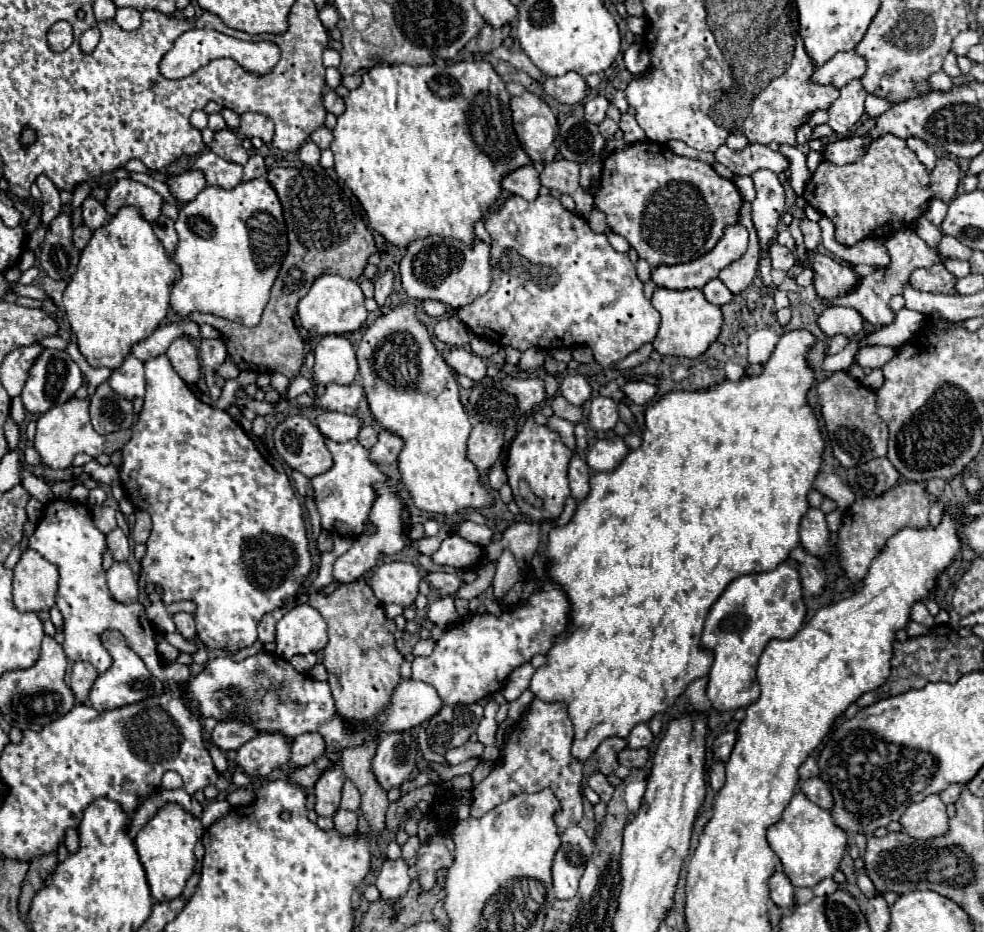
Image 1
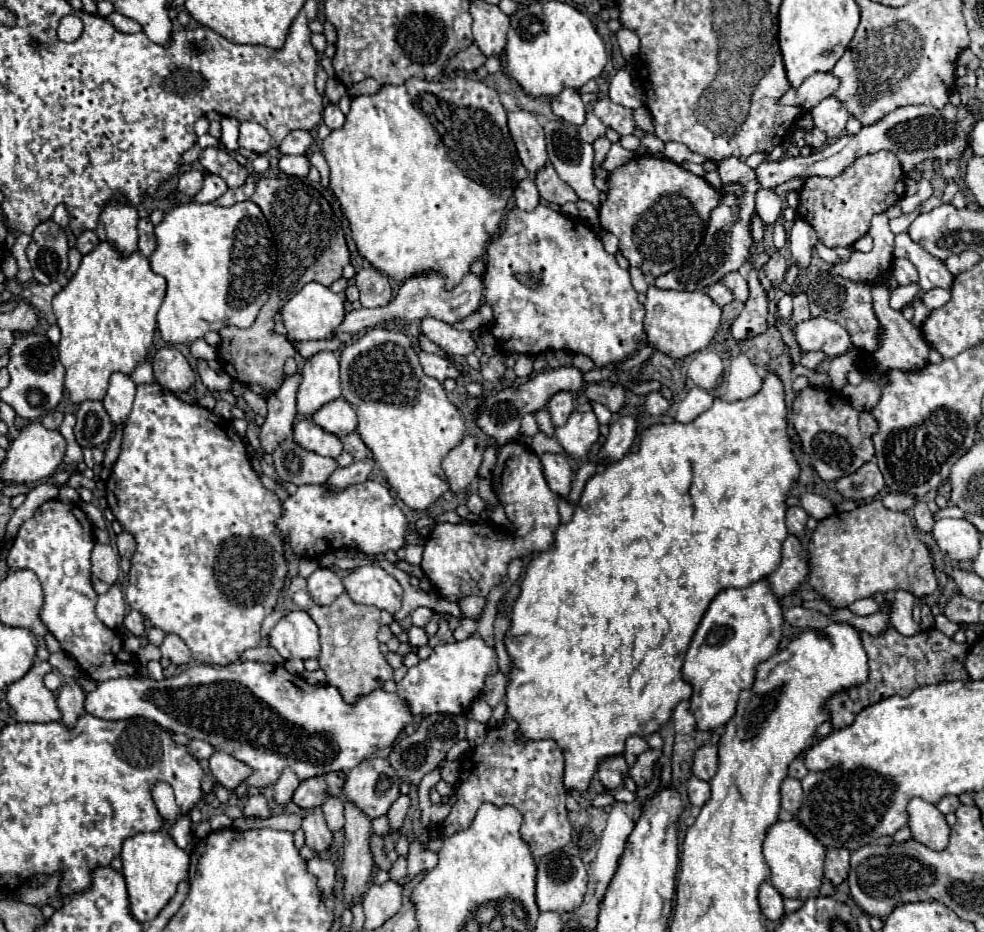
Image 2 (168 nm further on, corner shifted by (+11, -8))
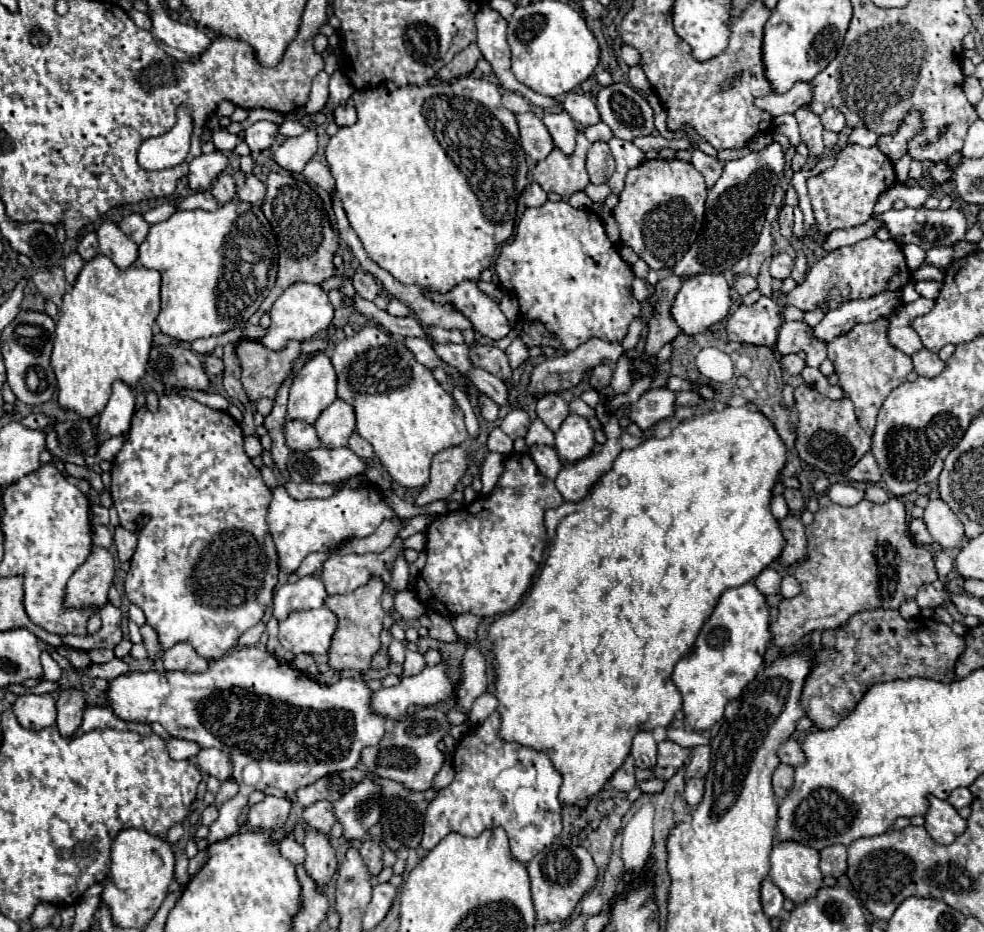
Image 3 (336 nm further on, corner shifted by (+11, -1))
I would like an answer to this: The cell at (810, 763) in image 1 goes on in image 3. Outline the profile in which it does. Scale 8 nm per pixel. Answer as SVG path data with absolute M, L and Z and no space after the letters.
M789 739L787 743L783 743L783 747L779 747L777 755L779 755L781 763L787 763L791 767L799 767L805 763L805 755L803 755L803 751L795 739Z

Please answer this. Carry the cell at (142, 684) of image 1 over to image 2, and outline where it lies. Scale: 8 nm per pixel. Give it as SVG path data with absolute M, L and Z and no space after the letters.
M237 660L227 666L199 664L183 670L173 678L163 678L159 682L149 678L105 680L93 692L87 694L85 708L89 714L103 720L125 720L141 716L157 722L169 732L181 732L189 738L205 740L211 746L215 746L215 750L231 754L233 758L241 760L251 768L251 776L233 790L239 798L247 796L249 786L273 786L285 768L295 770L299 780L307 780L329 772L349 772L365 758L371 758L375 752L389 748L399 736L399 732L413 722L407 704L397 694L389 694L379 688L365 696L359 696L357 702L347 704L335 686L313 686L307 684L301 676L289 674L279 664L249 660Z

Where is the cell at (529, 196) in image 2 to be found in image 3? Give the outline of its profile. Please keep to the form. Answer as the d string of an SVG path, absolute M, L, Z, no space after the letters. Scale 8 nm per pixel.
M531 183L523 191L523 199L527 207L541 207L547 201L547 193L539 187L539 183Z

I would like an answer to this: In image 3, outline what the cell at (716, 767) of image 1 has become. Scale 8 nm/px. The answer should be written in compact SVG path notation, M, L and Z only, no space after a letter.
M689 779L687 787L685 787L685 799L689 805L699 805L703 799L703 787L705 781L703 779Z

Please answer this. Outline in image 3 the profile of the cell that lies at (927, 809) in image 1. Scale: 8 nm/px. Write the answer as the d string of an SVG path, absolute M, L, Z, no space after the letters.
M933 795L927 797L929 809L925 813L925 829L939 845L951 845L957 835L965 831L965 819L943 799Z

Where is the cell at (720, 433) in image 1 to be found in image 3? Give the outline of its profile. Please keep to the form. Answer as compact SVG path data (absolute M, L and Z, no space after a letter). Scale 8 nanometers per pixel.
M727 405L727 407L723 407L721 411L709 411L709 413L703 413L703 415L699 415L699 417L693 417L693 419L689 419L689 421L681 421L679 425L673 427L673 431L671 431L669 437L663 437L663 439L651 437L651 439L645 439L645 441L643 441L639 447L635 447L635 449L623 449L623 451L619 453L619 457L613 461L611 471L607 471L607 473L601 475L601 479L589 489L589 493L587 493L587 497L585 497L583 501L579 501L579 503L563 503L561 507L549 509L549 511L545 513L545 527L547 527L547 535L549 535L549 551L547 551L547 559L545 559L545 563L543 563L543 567L541 567L541 573L539 573L537 581L531 585L529 593L523 597L523 601L521 601L513 611L499 615L499 617L491 623L491 627L489 627L489 639L493 641L493 651L495 651L495 661L497 661L497 665L495 665L495 677L497 677L497 681L495 681L495 697L499 699L501 739L507 739L507 741L513 741L513 743L519 743L519 745L525 745L525 747L531 747L531 749L537 749L537 751L543 751L543 753L549 755L549 759L553 761L555 769L563 775L563 785L561 785L561 793L559 793L559 799L561 799L563 803L571 803L571 805L577 805L577 807L585 807L587 801L589 801L589 797L593 797L593 795L605 785L605 781L615 773L615 769L619 769L619 767L623 765L623 759L629 755L633 735L639 733L639 731L653 731L655 727L669 727L669 723L673 721L673 715L681 709L681 705L683 705L681 691L679 691L679 689L675 687L675 683L671 681L671 673L673 673L675 663L677 663L677 661L691 649L691 645L695 643L699 629L701 629L703 623L709 619L709 615L711 615L711 611L713 611L717 599L721 597L721 593L723 593L725 589L739 587L739 585L743 585L743 583L753 581L765 567L769 567L769 565L781 555L783 547L787 545L787 541L785 541L785 537L783 537L783 531L781 531L781 525L779 525L779 519L775 519L773 513L771 513L773 487L775 487L775 483L777 483L777 479L779 479L779 473L781 473L781 469L783 469L785 465L787 465L787 447L785 447L785 443L781 441L781 437L777 435L773 423L771 423L763 413L753 411L753 409L749 409L747 405L743 405L743 407L731 407L731 405Z

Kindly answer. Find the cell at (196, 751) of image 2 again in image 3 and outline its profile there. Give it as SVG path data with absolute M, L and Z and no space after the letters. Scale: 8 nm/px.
M169 739L167 747L171 759L193 759L201 751L201 747L195 741L187 741L187 739Z

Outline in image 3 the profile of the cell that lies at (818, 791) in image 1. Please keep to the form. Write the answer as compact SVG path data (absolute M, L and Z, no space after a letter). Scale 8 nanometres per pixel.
M779 765L777 771L773 773L773 791L777 799L789 795L789 791L793 789L793 781L795 781L795 769L791 765Z

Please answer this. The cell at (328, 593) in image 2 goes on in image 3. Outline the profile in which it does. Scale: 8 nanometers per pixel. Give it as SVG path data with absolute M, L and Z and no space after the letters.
M307 575L297 579L295 583L285 583L277 589L273 597L273 617L277 621L285 619L291 611L305 611L321 607L327 597L325 583L317 575Z

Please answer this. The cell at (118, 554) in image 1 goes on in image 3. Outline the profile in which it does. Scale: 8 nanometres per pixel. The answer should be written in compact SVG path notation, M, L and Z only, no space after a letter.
M93 547L87 561L71 575L67 583L65 605L83 607L95 605L97 609L107 603L107 589L113 581L115 565L113 555L105 547Z

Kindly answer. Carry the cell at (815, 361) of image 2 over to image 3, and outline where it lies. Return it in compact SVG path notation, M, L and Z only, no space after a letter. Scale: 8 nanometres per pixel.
M797 353L785 355L785 357L781 359L781 363L783 363L783 367L785 367L791 375L799 375L799 373L803 371L803 367L805 367L805 359L801 359Z

